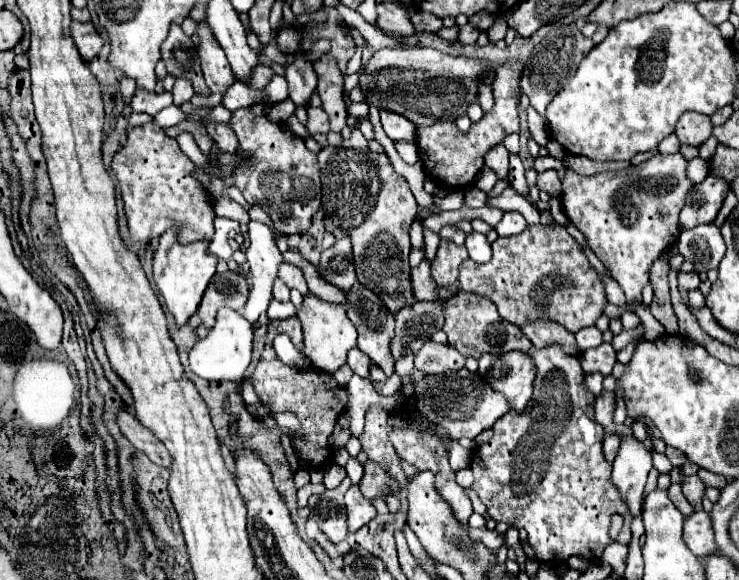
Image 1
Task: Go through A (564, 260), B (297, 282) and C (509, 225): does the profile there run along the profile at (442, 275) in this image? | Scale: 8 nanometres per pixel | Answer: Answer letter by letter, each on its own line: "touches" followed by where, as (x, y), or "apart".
A: touches (458, 269)
B: apart
C: apart

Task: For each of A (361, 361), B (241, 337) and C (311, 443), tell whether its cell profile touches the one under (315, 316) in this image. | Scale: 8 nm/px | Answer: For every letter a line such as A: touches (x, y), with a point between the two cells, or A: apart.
A: touches (347, 353)
B: apart
C: touches (301, 331)

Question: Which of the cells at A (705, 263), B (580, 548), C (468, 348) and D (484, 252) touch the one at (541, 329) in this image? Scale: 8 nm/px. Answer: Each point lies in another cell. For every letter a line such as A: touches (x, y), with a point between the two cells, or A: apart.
A: apart
B: touches (561, 349)
C: touches (526, 337)
D: apart

